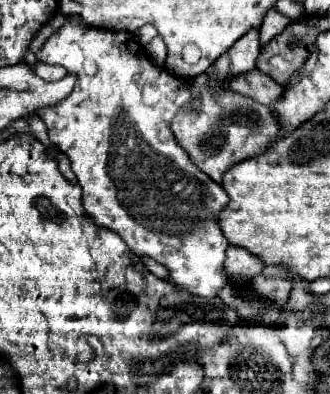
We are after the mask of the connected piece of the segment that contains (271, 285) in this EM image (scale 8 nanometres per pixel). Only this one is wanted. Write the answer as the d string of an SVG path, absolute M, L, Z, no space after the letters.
M257 274L251 284L253 290L259 294L259 296L267 296L269 300L273 300L277 306L283 306L287 302L287 296L289 296L289 290L291 290L291 284L283 278L267 278L263 274Z

